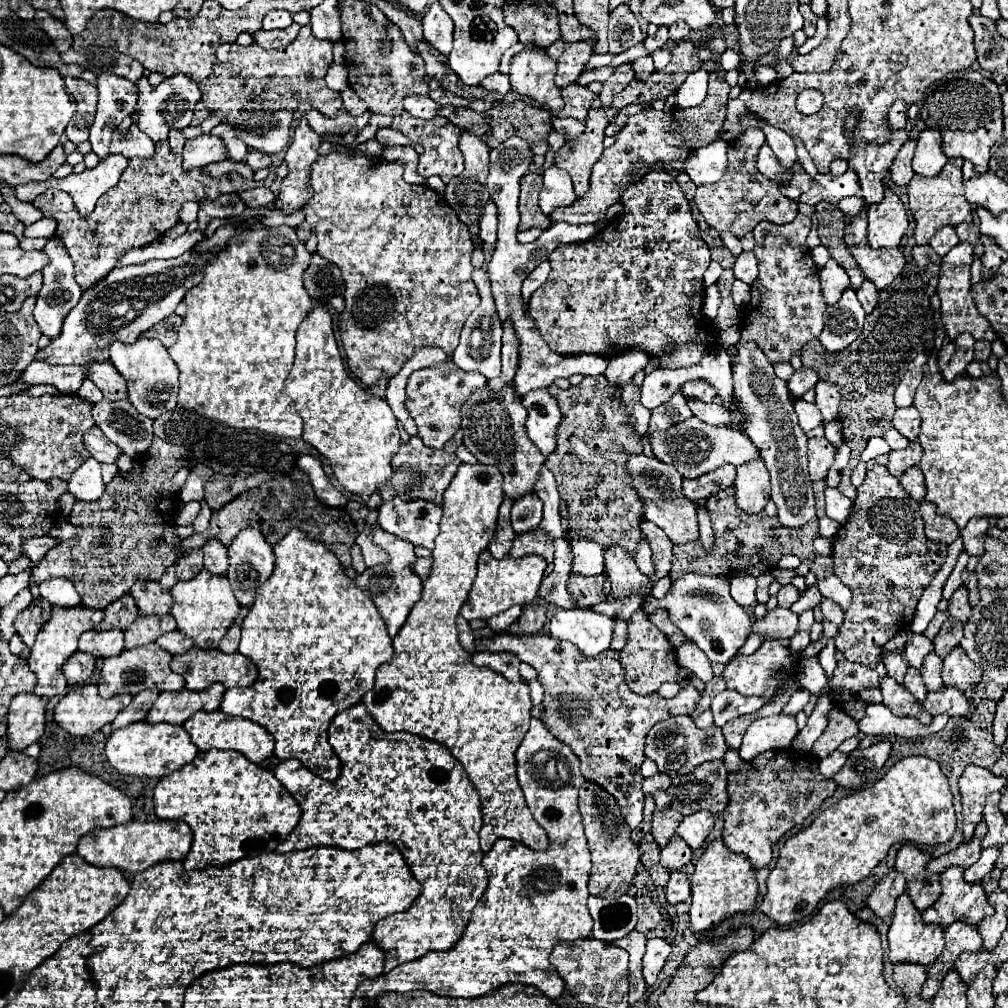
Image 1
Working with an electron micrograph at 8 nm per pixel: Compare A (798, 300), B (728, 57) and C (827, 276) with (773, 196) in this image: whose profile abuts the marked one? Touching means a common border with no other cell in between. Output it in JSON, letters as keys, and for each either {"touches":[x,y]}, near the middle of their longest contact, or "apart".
{"A":{"touches":[774,223]},"B":"apart","C":"apart"}

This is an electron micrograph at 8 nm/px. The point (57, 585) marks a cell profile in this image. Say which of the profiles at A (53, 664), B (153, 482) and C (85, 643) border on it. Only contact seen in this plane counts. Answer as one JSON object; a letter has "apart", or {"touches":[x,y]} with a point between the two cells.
{"A":{"touches":[66,607]},"B":{"touches":[68,579]},"C":"apart"}

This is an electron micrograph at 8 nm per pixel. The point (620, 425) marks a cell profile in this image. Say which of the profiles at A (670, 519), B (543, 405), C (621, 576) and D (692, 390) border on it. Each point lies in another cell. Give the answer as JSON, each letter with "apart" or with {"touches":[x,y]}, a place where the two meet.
{"A":{"touches":[633,481]},"B":{"touches":[560,422]},"C":{"touches":[620,547]},"D":"apart"}

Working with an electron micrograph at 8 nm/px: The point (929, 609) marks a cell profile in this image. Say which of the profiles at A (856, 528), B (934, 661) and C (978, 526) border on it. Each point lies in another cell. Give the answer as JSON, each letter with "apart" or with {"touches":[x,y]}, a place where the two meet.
{"A":{"touches":[928,585]},"B":"apart","C":{"touches":[962,542]}}

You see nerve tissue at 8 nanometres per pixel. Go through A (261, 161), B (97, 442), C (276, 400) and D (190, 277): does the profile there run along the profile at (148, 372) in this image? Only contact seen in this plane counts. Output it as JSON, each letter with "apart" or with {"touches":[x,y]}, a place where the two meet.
{"A":"apart","B":"apart","C":{"touches":[179,375]},"D":{"touches":[122,343]}}

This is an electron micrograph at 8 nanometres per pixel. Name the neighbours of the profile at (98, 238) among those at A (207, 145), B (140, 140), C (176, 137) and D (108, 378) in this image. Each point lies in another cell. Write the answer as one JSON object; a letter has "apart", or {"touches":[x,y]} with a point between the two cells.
{"A":{"touches":[188,169]},"B":{"touches":[146,156]},"C":{"touches":[171,149]},"D":"apart"}

